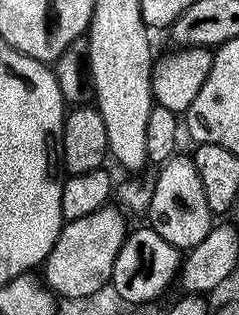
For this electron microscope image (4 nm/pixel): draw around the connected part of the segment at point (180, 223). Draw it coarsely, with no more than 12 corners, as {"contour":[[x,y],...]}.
{"contour":[[187,154],[155,172],[147,222],[179,249],[214,226]]}

